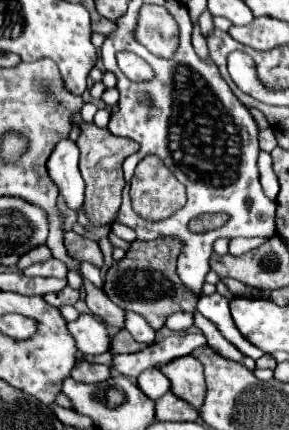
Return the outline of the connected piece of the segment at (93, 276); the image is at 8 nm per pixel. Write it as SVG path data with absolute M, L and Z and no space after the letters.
M82 262L82 276L88 278L90 282L94 282L98 288L102 288L102 276L100 276L100 270L96 270L94 264Z

